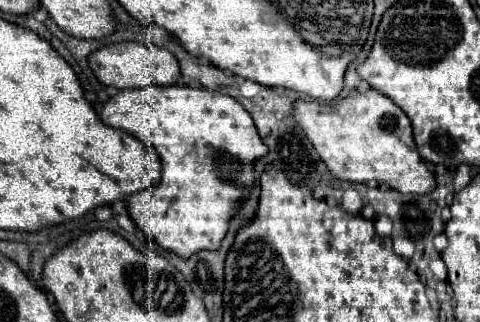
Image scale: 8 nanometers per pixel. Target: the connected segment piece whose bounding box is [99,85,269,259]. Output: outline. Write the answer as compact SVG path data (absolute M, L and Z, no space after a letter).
M171 85L123 89L103 105L99 117L107 125L129 133L147 145L153 145L161 159L161 183L151 189L133 193L127 201L129 215L135 225L143 233L151 235L161 247L181 255L181 259L189 259L197 251L217 251L227 235L231 217L251 195L251 187L255 183L255 161L269 153L267 145L261 141L255 129L251 113L229 95L207 89L193 89L187 85Z

